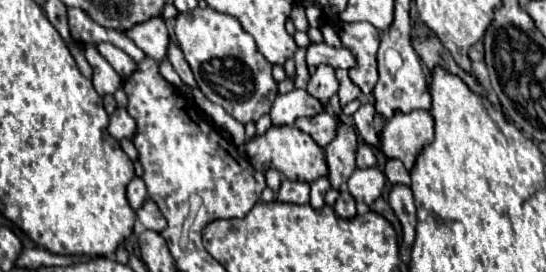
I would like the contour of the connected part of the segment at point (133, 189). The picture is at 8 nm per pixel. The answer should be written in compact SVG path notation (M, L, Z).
M135 176L135 178L129 182L129 186L127 186L127 200L129 200L129 204L131 204L133 210L141 208L141 204L147 200L145 182L143 182L139 176Z

